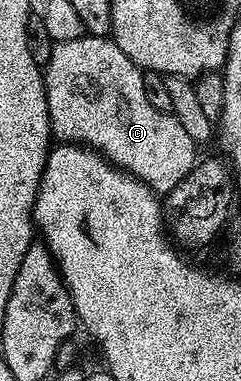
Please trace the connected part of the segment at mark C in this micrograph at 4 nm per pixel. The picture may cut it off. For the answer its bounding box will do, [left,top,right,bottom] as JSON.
[43,36,198,194]

